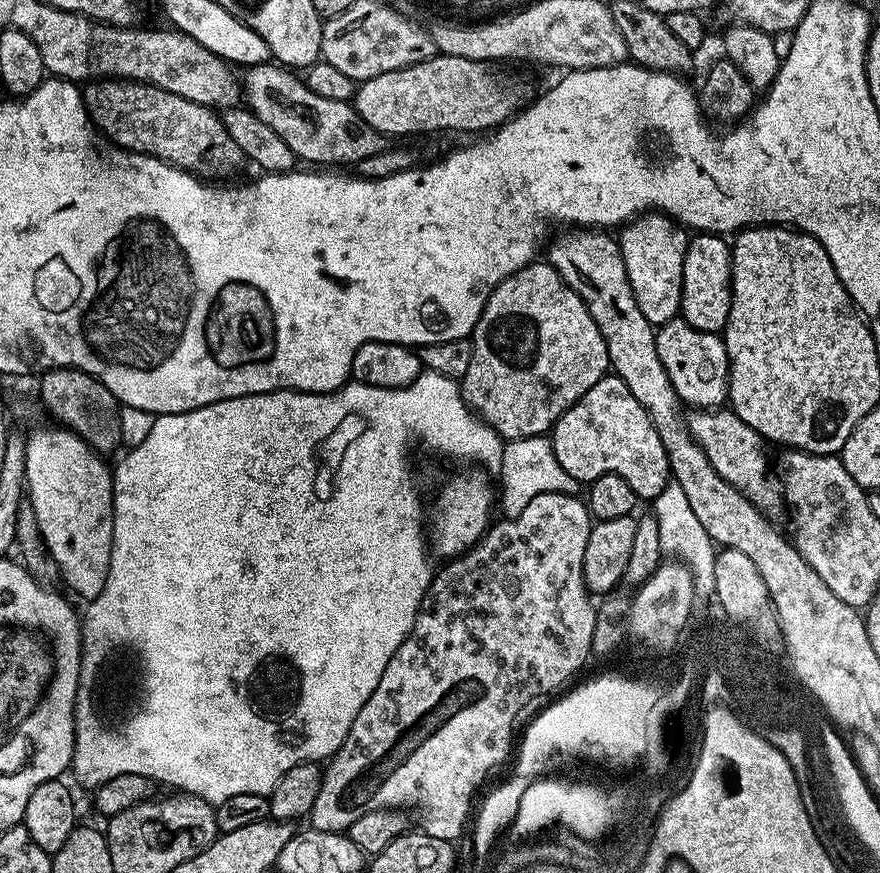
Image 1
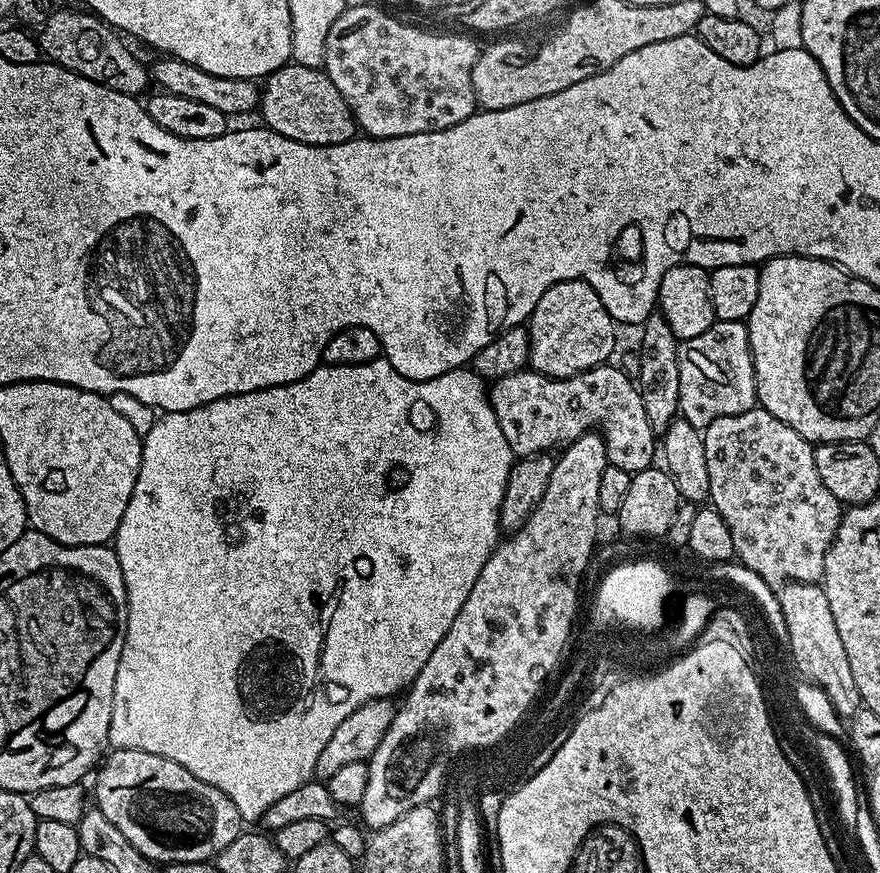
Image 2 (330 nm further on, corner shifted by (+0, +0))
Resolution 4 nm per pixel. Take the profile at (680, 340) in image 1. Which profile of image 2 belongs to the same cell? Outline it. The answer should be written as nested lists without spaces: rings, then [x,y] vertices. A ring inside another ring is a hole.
[[[717,320],[710,326],[710,330],[706,330],[706,334],[698,334],[698,338],[680,341],[678,390],[680,391],[679,415],[686,422],[690,422],[690,426],[701,430],[707,428],[718,418],[742,414],[746,410],[757,407],[756,378],[747,323],[742,320]]]

